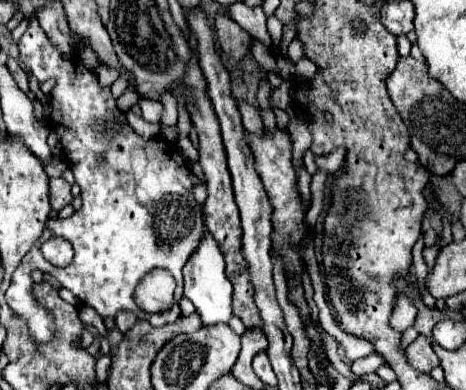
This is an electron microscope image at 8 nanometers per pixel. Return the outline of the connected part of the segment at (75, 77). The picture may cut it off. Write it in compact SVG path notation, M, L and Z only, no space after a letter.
M39 23L27 29L27 33L19 41L21 61L31 69L31 73L39 81L55 79L57 85L51 89L51 129L57 133L69 169L75 175L75 183L81 187L81 209L75 211L69 219L49 219L39 243L49 237L65 237L73 249L75 257L65 271L49 271L49 261L37 257L35 267L43 273L49 273L71 293L89 307L93 307L103 319L115 317L117 311L127 309L133 311L139 319L143 319L143 311L133 303L133 289L155 267L165 267L177 281L177 301L183 295L183 277L181 269L187 263L189 255L197 249L201 235L205 233L205 225L201 219L203 207L193 197L193 183L189 179L189 169L179 153L175 143L165 139L161 141L145 141L139 137L127 123L123 111L119 111L117 101L111 95L109 87L101 87L97 73L87 69L77 57L65 59L53 43L49 43L45 31L41 31Z

